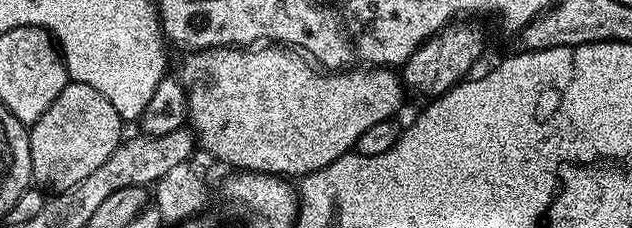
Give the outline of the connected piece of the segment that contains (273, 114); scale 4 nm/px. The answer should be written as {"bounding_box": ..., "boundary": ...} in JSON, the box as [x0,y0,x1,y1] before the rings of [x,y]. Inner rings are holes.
{"bounding_box":[178,44,406,176],"boundary":[[[260,44],[255,48],[220,46],[217,50],[198,50],[187,55],[178,77],[188,97],[190,130],[199,149],[217,163],[236,166],[240,172],[303,176],[326,164],[334,164],[355,147],[358,136],[387,118],[395,119],[404,102],[406,87],[392,68],[353,68],[325,72],[303,53],[279,44]]]}

